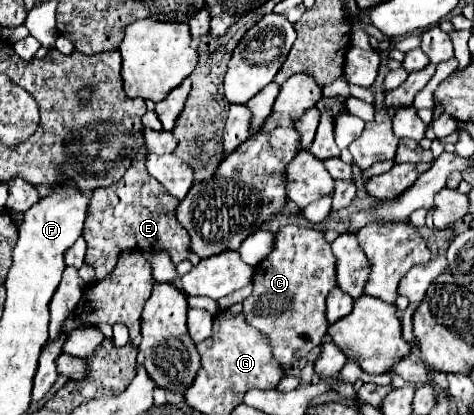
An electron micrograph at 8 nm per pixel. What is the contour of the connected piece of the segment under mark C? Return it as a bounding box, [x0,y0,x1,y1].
[243,225,335,367]

